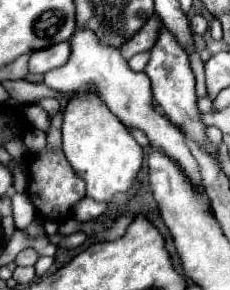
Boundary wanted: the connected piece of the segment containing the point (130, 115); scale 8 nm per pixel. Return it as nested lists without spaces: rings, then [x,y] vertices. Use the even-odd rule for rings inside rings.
[[[91,30],[75,32],[75,36],[71,38],[69,62],[63,64],[59,70],[47,72],[43,84],[59,92],[77,92],[77,90],[89,90],[91,86],[95,86],[101,100],[123,124],[127,124],[133,130],[141,130],[149,138],[151,146],[155,146],[163,156],[169,156],[169,160],[173,160],[179,166],[179,170],[183,172],[187,182],[195,188],[195,192],[207,196],[203,188],[201,172],[199,172],[199,162],[191,156],[191,150],[187,148],[183,132],[179,132],[175,124],[171,124],[161,112],[155,110],[155,98],[151,96],[151,80],[147,80],[147,74],[133,72],[127,60],[121,56],[121,52],[117,48],[99,44],[97,36]]]

